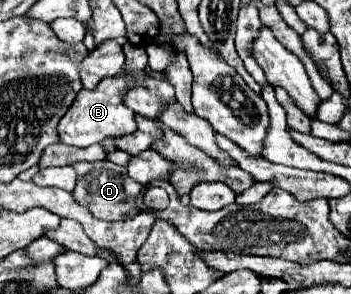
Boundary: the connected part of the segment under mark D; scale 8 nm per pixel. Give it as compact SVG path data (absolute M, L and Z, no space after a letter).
M109 160L101 162L83 162L83 164L73 164L77 168L77 186L73 190L75 200L83 204L93 216L99 220L127 220L137 216L141 210L137 208L137 196L143 192L143 184L131 180L127 176L125 166L117 166Z

